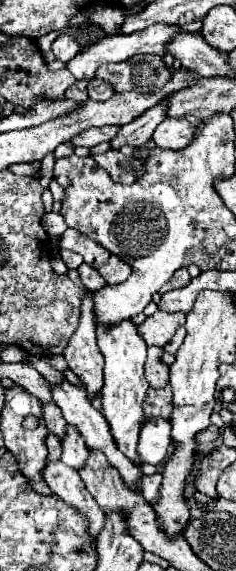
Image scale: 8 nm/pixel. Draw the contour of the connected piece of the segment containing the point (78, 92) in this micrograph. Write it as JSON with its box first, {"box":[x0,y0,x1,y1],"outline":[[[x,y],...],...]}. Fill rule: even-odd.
{"box":[66,81,88,101],"outline":[[[76,81],[66,89],[66,97],[68,99],[76,99],[76,101],[88,101],[88,93],[86,93],[86,85],[88,81]]]}

